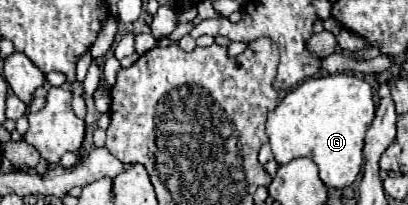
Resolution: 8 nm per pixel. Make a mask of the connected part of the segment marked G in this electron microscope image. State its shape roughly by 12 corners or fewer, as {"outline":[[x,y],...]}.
{"outline":[[311,77],[267,117],[273,157],[353,185],[375,119],[371,85]]}

